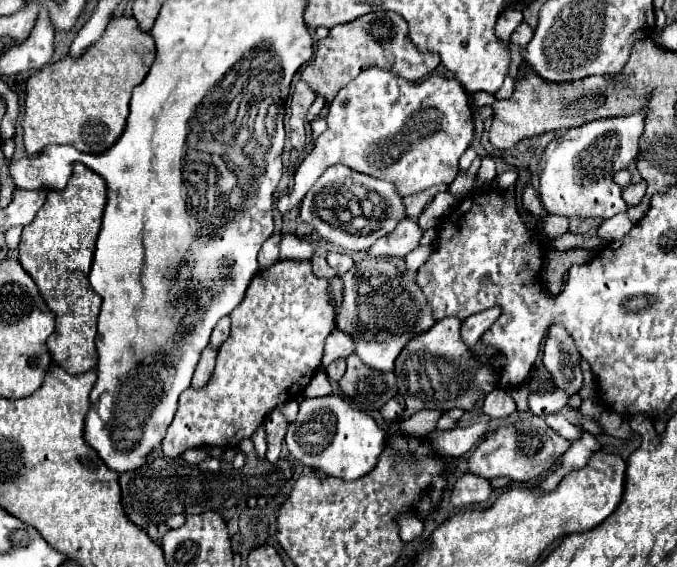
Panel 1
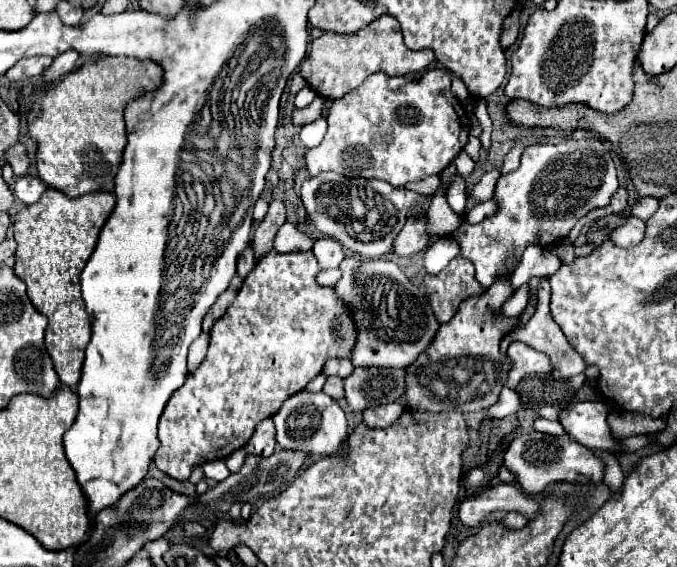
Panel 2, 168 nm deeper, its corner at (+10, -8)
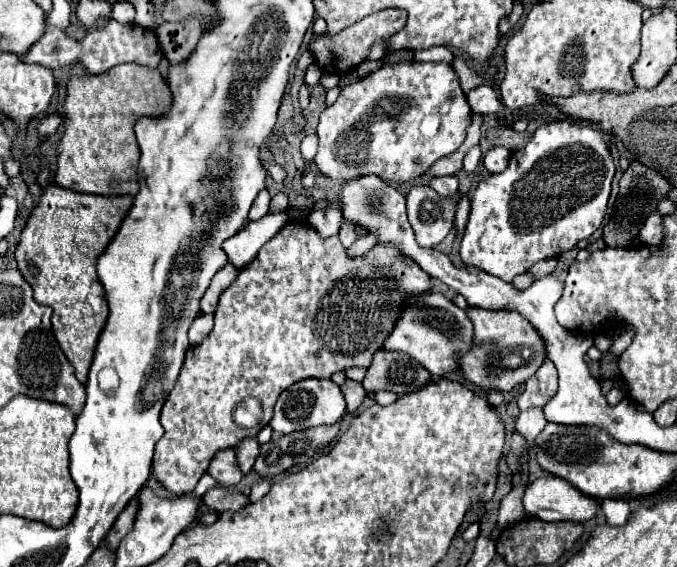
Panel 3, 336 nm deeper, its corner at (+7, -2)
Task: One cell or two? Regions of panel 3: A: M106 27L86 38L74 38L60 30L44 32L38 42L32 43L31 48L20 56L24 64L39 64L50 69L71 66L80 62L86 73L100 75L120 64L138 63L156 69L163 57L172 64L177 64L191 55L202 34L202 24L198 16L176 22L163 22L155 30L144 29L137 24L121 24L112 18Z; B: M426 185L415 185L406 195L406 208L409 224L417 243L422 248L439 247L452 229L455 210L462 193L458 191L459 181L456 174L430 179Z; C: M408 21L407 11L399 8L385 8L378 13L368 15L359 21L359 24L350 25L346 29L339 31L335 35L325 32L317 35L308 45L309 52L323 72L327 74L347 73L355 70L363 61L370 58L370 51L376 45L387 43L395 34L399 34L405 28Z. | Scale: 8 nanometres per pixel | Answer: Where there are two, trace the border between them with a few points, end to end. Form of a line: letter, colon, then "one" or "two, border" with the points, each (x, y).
A: two, border (155, 30), (157, 42), (164, 56)
B: two, border (428, 184), (440, 195), (446, 197), (458, 191)
C: one

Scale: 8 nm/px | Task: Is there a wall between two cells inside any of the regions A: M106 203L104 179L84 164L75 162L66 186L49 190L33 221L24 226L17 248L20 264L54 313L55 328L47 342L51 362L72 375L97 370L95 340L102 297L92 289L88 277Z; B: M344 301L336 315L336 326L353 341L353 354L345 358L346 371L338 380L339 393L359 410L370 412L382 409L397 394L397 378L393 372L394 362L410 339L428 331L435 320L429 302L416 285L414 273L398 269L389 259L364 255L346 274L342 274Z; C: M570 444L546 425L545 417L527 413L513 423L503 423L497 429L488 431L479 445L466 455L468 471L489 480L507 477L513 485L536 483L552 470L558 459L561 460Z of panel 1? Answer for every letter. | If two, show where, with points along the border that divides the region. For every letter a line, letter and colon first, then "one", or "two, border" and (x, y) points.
A: one
B: two, border (353, 354), (373, 369), (379, 371), (392, 370)
C: one

